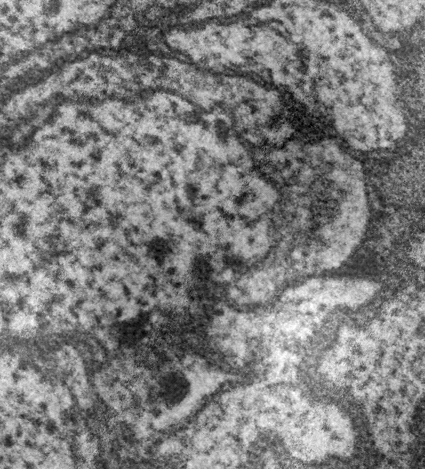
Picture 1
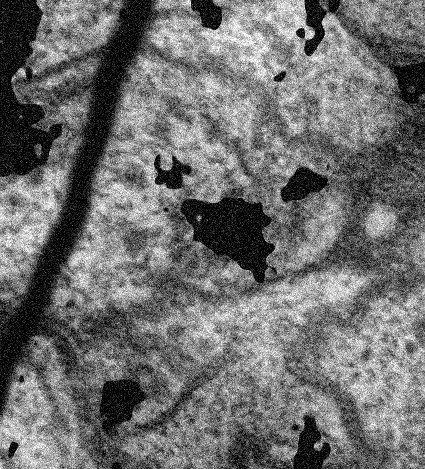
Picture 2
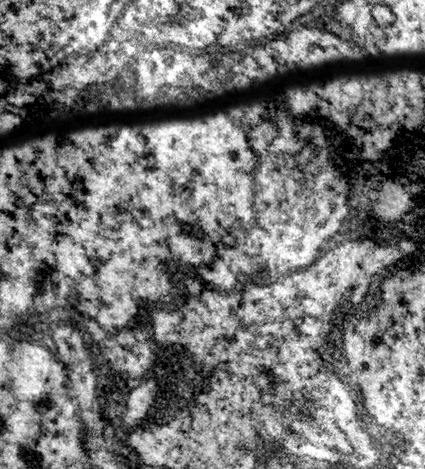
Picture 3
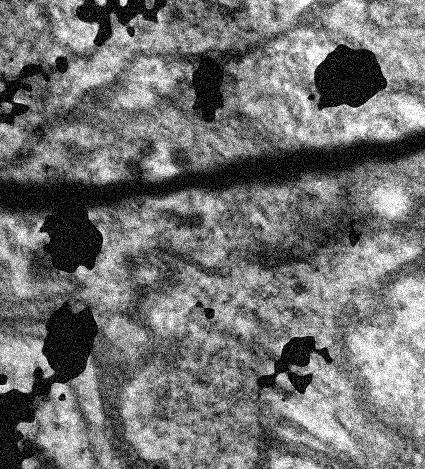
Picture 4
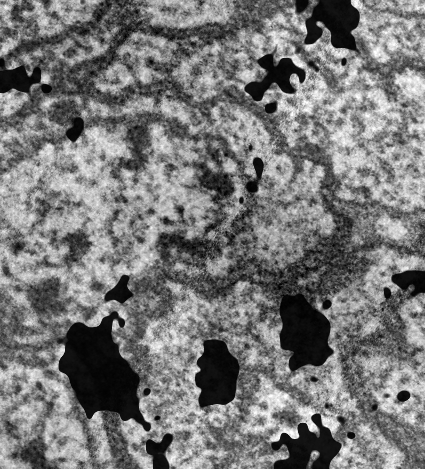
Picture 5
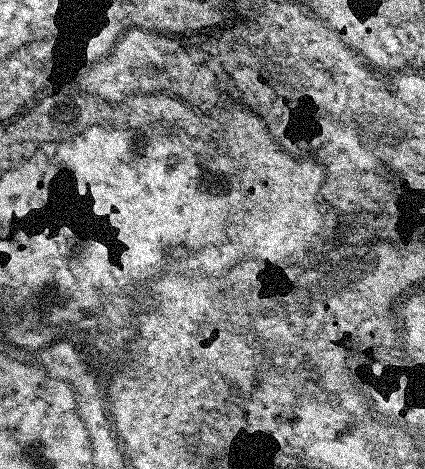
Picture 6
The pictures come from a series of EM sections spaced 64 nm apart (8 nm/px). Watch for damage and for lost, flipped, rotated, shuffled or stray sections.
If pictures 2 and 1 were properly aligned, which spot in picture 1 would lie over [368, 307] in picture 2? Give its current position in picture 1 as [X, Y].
[383, 312]

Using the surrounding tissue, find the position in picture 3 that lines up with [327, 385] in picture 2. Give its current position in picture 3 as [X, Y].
[339, 376]

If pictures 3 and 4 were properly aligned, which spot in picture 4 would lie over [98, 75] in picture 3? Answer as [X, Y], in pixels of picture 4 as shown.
[96, 76]

